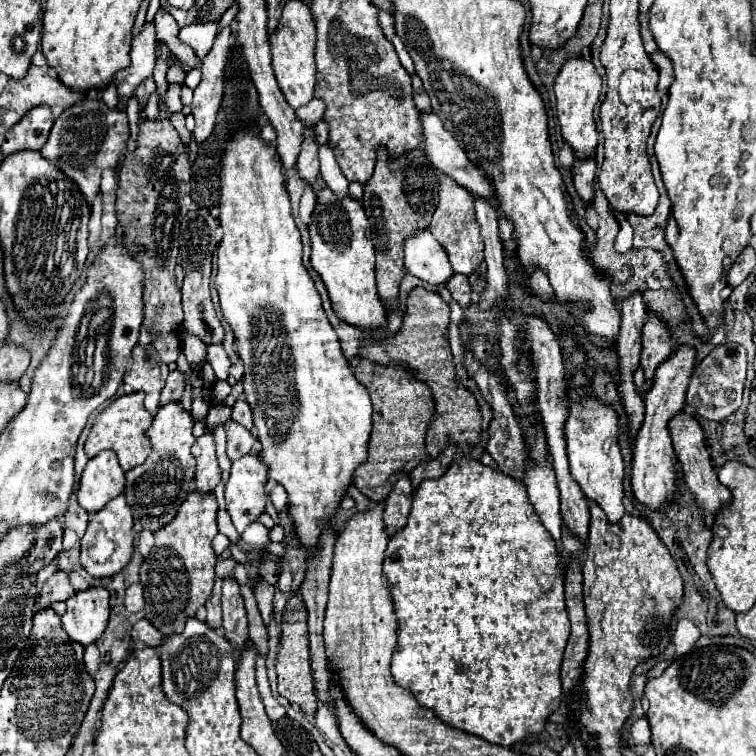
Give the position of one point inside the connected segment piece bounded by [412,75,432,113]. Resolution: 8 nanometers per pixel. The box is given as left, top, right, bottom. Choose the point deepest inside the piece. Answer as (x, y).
(420, 97)

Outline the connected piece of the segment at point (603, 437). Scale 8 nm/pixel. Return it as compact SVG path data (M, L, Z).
M590 395L586 401L572 403L568 401L570 417L564 423L564 435L568 445L570 473L580 485L584 497L602 507L608 517L608 523L618 523L624 511L624 461L618 445L618 415L612 407L604 405L600 399Z

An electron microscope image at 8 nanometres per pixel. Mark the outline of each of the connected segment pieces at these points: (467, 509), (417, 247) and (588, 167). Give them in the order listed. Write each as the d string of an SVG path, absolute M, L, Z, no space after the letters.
M458 459L450 465L450 469L436 481L426 479L414 493L412 511L408 515L408 525L390 537L384 559L384 577L388 581L390 597L394 603L394 615L398 623L398 641L392 655L392 675L400 687L406 687L416 701L444 719L450 727L460 731L478 735L488 743L496 743L502 747L512 747L518 741L532 739L540 735L546 727L546 719L560 707L562 703L562 687L560 687L560 665L564 647L570 637L570 621L564 605L564 577L556 573L556 543L552 535L540 525L540 519L528 501L526 489L516 479L494 471L492 467L482 465L476 459Z
M428 229L410 237L404 245L404 253L406 271L430 285L444 285L454 275L448 253L444 253L444 247Z
M586 159L586 161L576 161L574 163L574 187L576 187L578 195L580 195L580 199L586 203L586 207L592 205L594 177L596 177L594 159Z

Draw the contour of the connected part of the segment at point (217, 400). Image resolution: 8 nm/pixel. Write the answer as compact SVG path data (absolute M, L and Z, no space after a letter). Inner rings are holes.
M216 381L214 387L212 387L212 405L224 403L228 393L230 393L230 385L226 381Z

